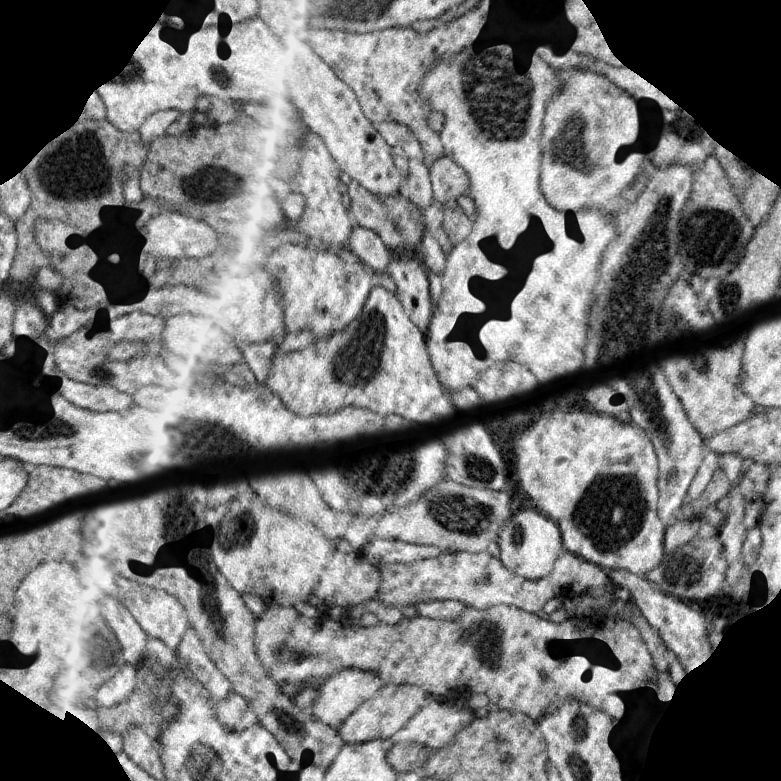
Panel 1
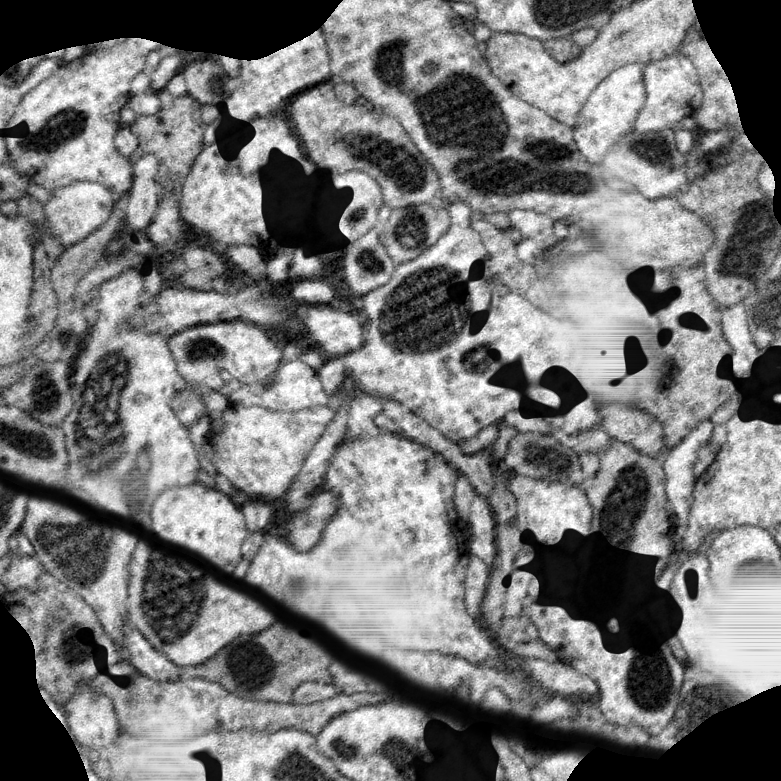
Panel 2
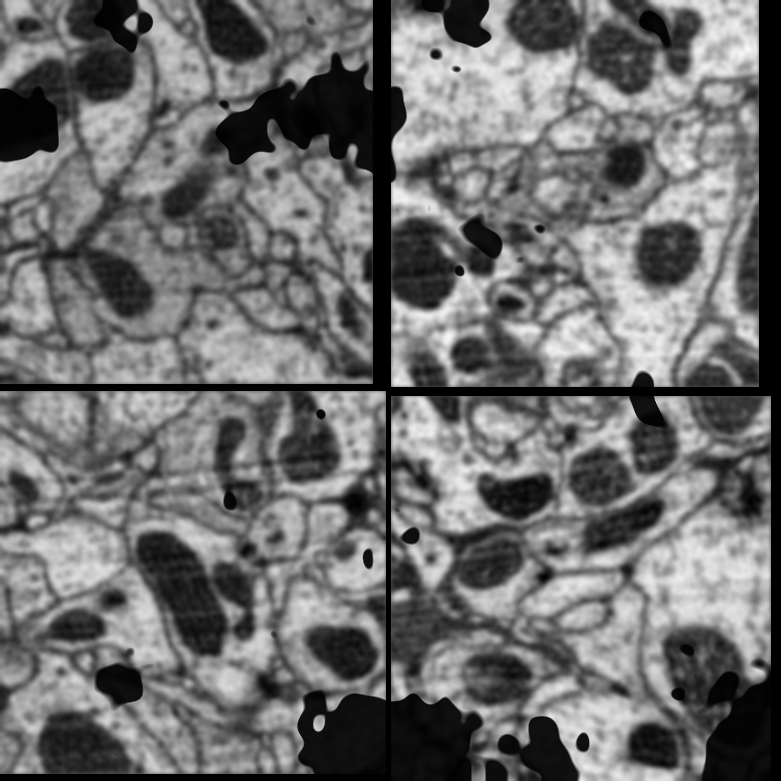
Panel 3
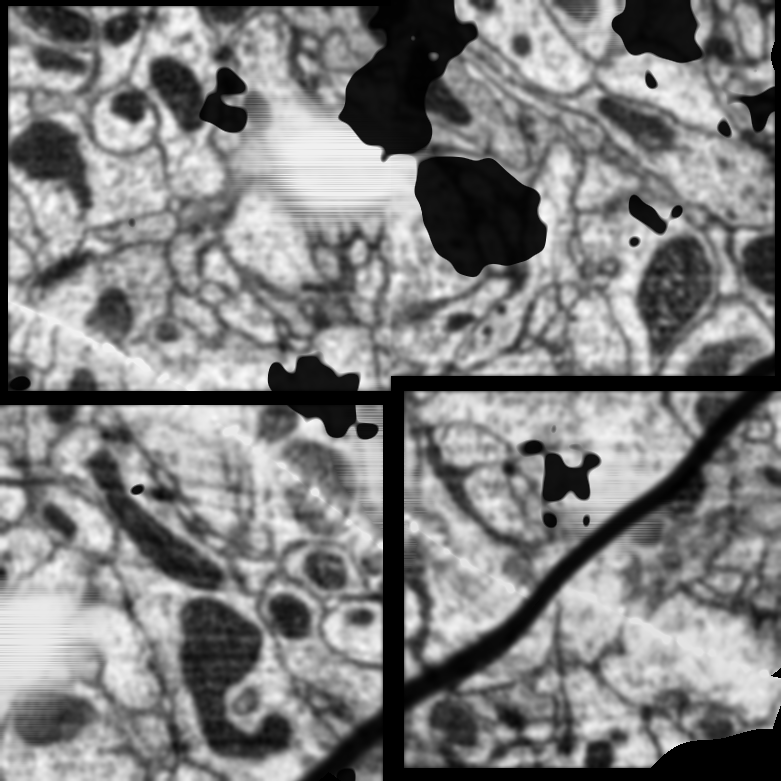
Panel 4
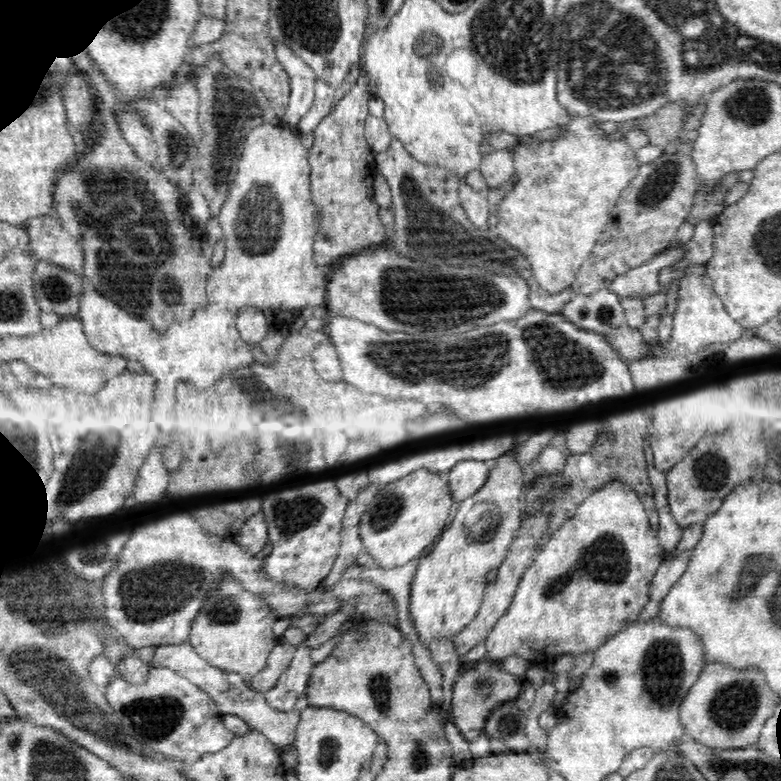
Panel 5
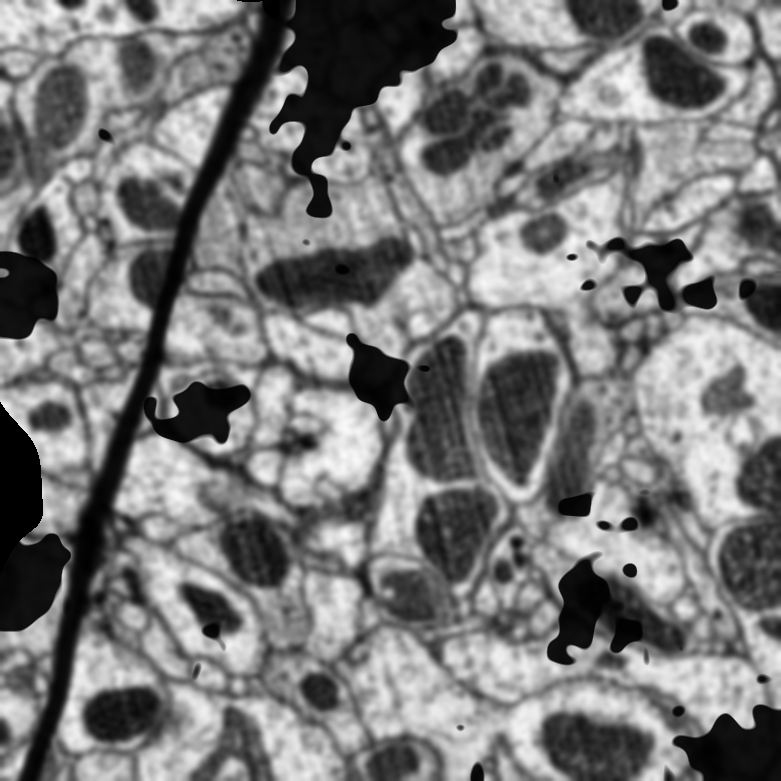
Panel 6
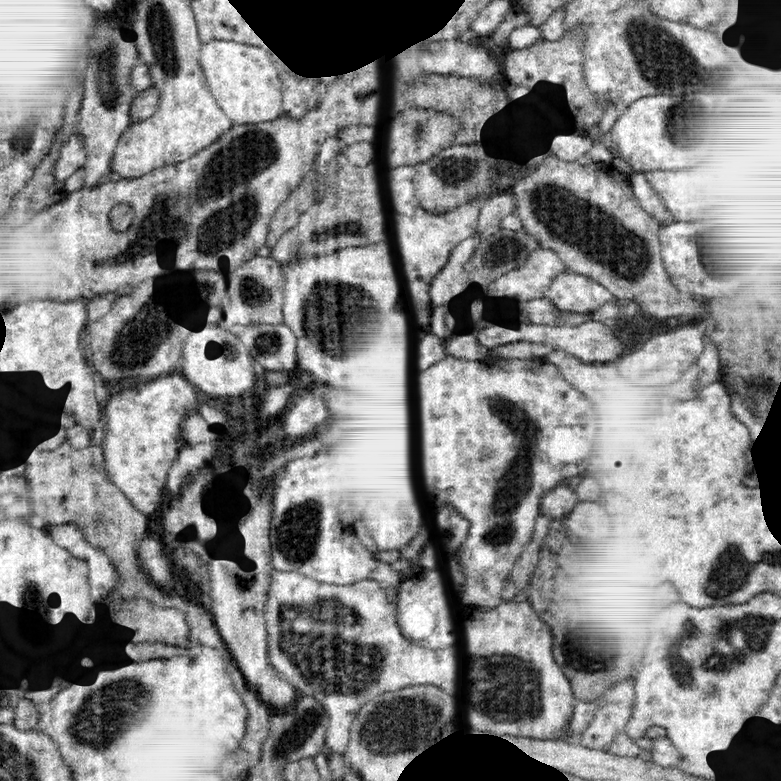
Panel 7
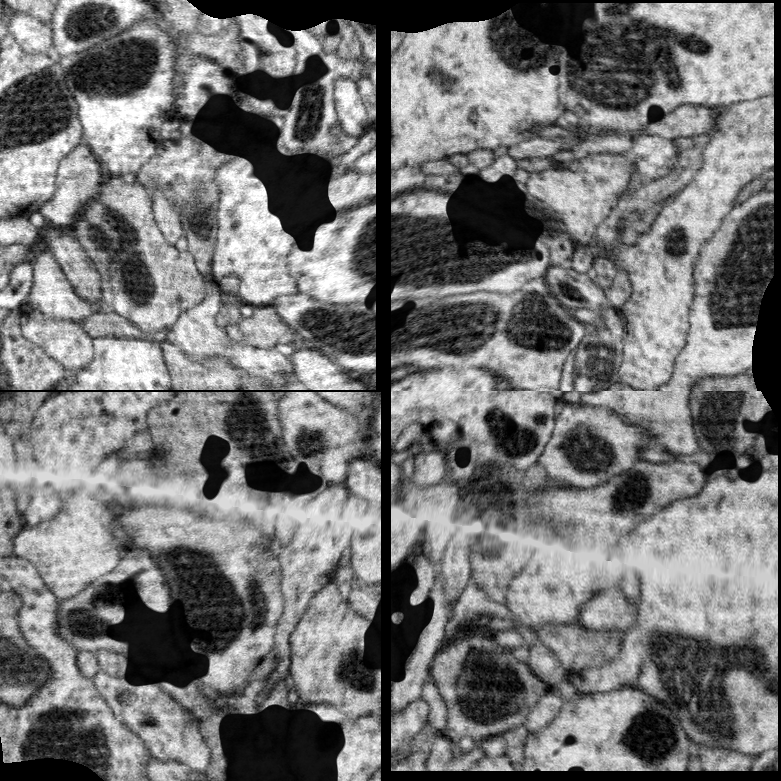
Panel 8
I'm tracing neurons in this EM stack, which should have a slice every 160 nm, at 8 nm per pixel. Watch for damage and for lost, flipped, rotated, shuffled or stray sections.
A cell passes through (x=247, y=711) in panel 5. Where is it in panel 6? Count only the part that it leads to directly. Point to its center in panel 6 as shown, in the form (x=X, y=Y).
(x=69, y=300)

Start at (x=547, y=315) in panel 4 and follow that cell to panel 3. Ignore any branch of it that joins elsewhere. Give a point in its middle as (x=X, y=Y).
(x=397, y=248)

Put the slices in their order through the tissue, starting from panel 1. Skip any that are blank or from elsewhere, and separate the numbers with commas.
1, 4, 2, 7, 3, 8, 6, 5

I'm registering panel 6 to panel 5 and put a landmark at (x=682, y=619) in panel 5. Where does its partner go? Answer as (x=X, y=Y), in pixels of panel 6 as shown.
(x=194, y=718)

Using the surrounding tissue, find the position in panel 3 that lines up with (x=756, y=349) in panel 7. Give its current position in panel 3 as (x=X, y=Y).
(x=326, y=9)

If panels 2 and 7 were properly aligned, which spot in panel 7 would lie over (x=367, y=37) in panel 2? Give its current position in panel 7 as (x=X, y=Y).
(x=60, y=272)

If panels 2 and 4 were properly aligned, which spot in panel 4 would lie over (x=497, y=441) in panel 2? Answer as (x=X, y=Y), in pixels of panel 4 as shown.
(x=307, y=318)

